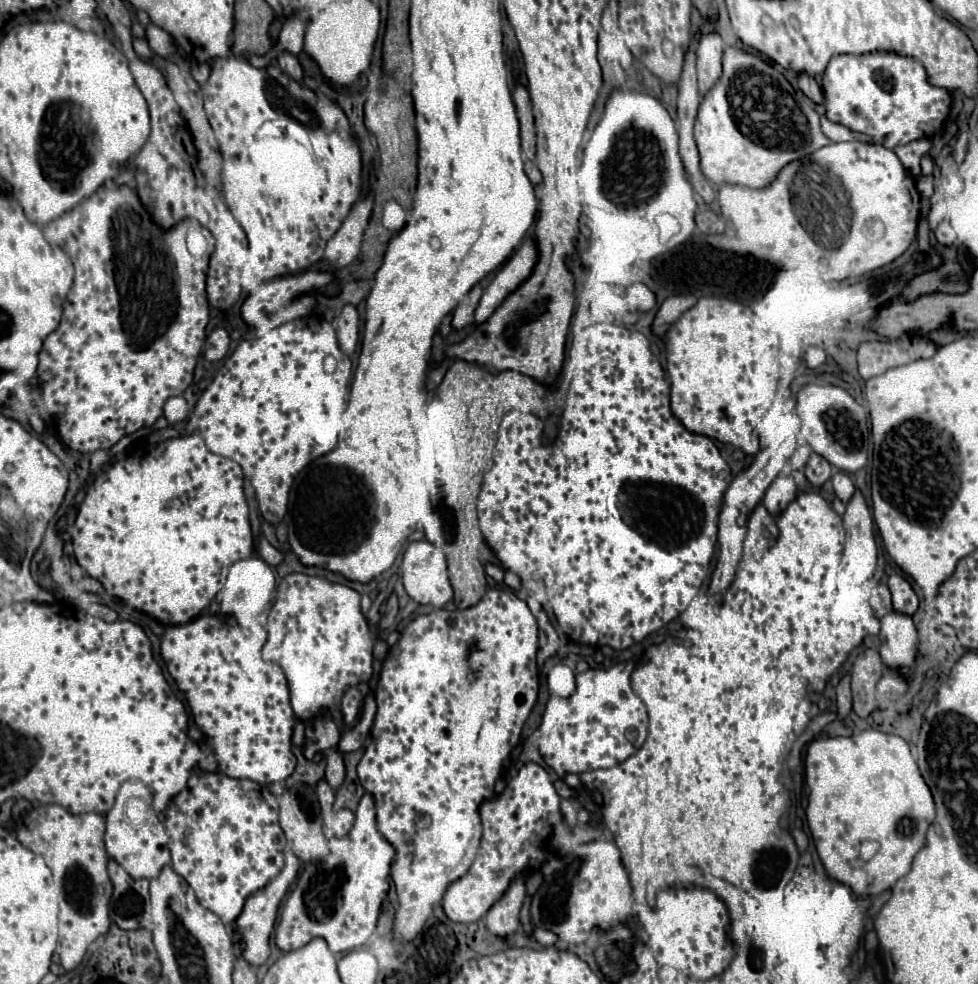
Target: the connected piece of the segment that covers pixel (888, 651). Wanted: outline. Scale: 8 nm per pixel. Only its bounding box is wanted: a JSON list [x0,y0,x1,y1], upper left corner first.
[880,613,918,667]

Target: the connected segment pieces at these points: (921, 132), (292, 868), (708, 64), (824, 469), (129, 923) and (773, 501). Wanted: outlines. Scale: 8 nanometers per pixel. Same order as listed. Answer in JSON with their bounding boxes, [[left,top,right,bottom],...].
[[822,53,950,149],[234,849,300,967],[696,33,724,93],[804,453,832,487],[108,861,150,931],[762,475,796,515]]

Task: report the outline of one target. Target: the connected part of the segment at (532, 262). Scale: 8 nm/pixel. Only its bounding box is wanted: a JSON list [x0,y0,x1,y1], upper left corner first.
[474,237,536,325]

